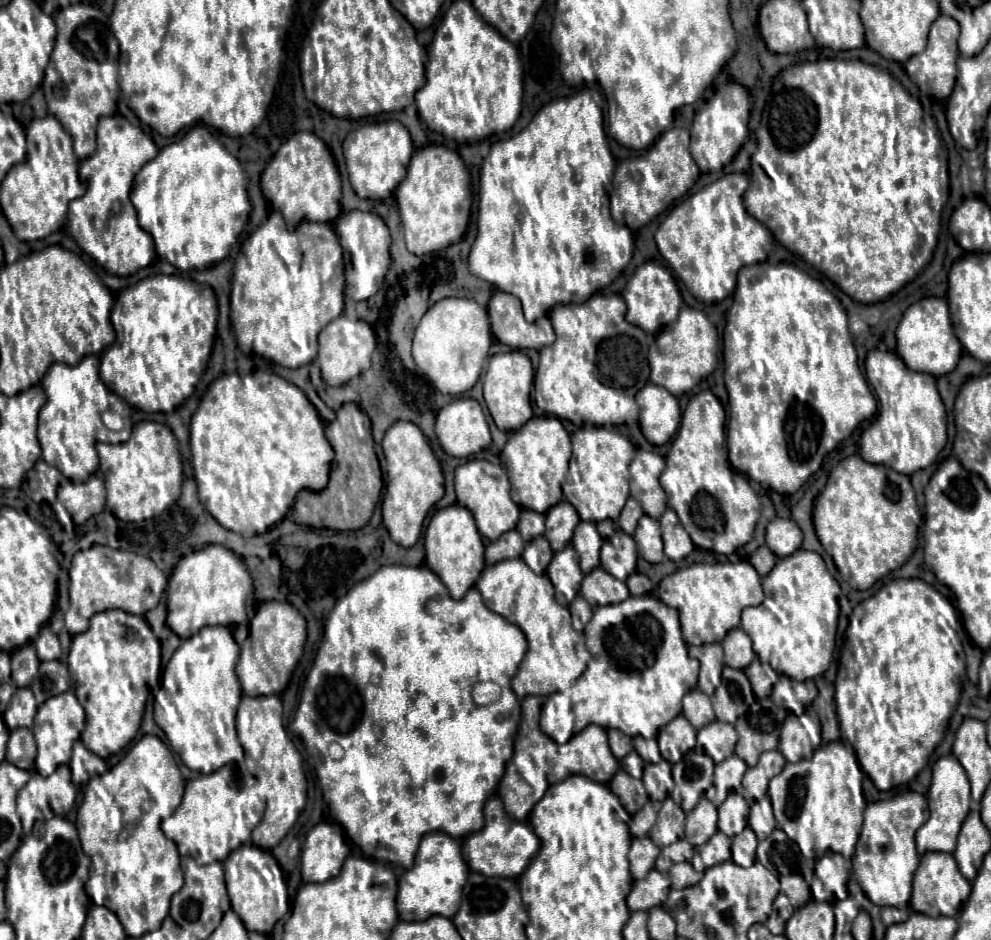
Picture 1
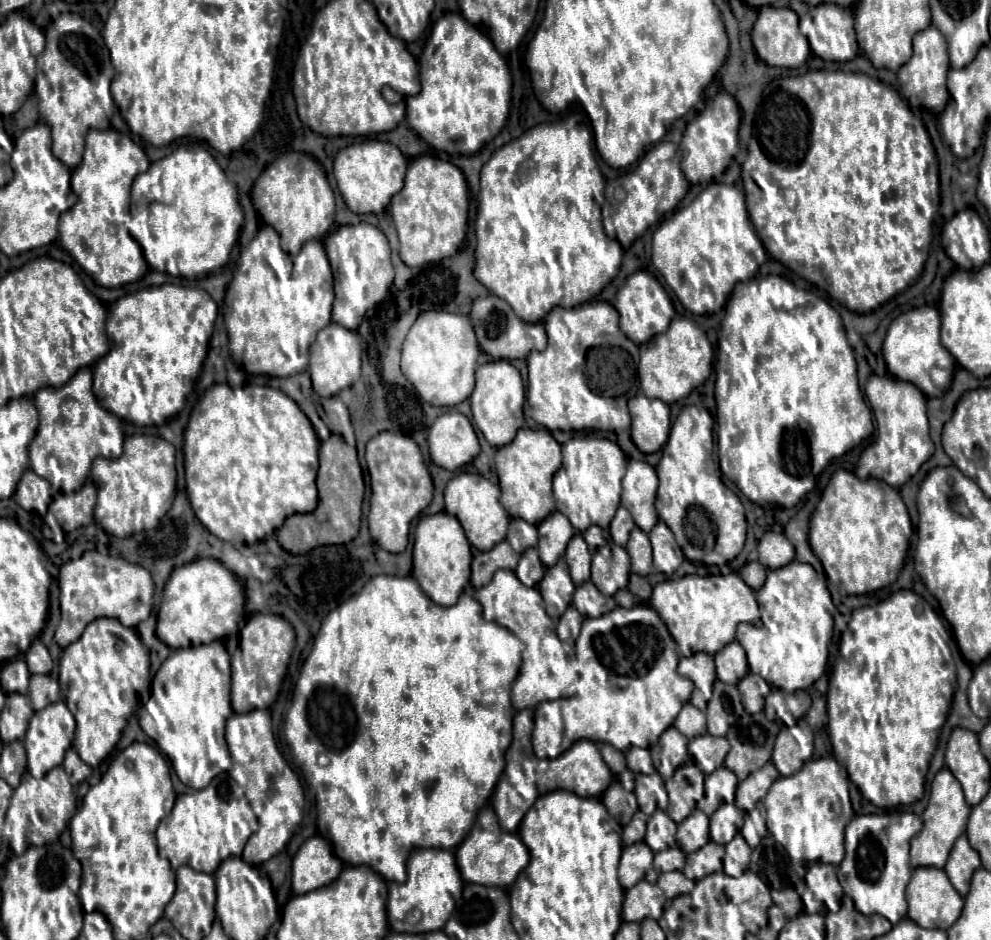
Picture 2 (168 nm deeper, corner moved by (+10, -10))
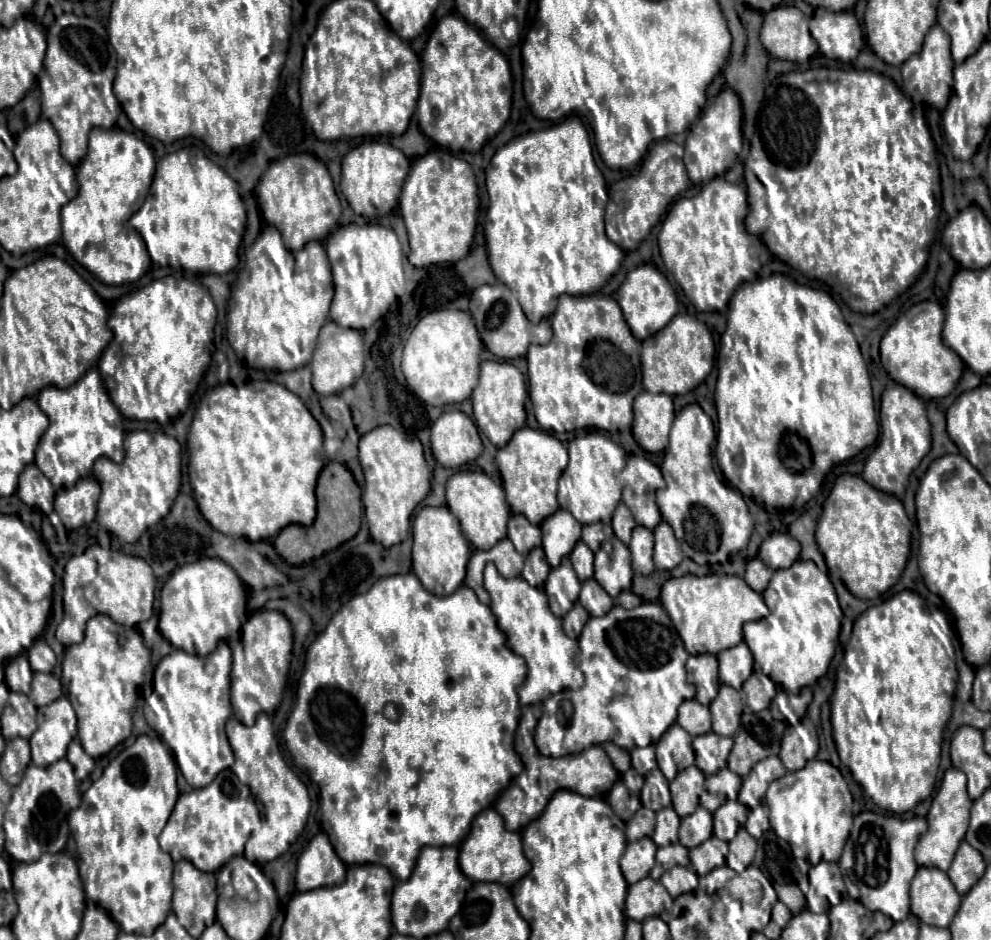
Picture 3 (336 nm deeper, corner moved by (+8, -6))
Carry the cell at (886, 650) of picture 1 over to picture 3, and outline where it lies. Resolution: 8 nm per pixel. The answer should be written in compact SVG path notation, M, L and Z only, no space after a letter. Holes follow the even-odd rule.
M901 591L895 597L869 607L859 615L855 621L851 634L851 640L845 646L843 662L837 671L833 697L830 697L831 725L833 725L833 739L837 745L837 753L841 763L851 771L853 779L863 787L863 791L873 799L875 805L879 805L885 811L891 813L905 813L913 809L917 803L927 799L933 793L937 769L941 761L941 741L943 741L943 729L951 717L953 707L953 695L957 687L957 669L955 665L955 649L952 643L953 635L949 635L941 626L949 626L947 615L940 609L928 605L913 591Z

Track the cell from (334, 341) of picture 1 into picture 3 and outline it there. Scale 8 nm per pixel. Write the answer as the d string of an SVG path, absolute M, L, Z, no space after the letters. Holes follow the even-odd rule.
M327 321L323 325L323 331L319 331L319 343L311 361L313 371L313 389L319 395L335 395L343 389L351 387L361 375L363 375L363 337L361 331L339 327L333 321Z

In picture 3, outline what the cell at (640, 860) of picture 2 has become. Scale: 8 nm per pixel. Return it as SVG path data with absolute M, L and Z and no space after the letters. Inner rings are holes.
M649 837L627 843L627 851L621 859L621 871L629 885L649 875L649 871L655 865L655 851L657 847Z

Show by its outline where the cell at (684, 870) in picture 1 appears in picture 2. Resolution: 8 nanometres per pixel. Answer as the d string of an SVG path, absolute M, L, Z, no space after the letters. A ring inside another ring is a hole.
M671 871L671 873L661 873L657 885L665 891L667 899L675 899L677 895L685 895L691 893L693 889L693 881L689 881L681 871Z

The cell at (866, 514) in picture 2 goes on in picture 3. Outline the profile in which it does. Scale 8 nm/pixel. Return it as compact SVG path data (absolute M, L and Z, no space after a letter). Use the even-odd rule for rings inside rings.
M841 475L823 505L815 539L829 573L839 575L855 597L877 599L899 581L905 569L912 526L897 497L873 489L857 475Z

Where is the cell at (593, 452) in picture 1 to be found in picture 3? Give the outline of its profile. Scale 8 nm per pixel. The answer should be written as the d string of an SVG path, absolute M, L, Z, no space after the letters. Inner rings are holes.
M587 433L575 437L569 443L569 465L559 481L557 499L559 505L573 513L575 519L583 525L591 523L611 523L611 515L621 501L621 481L619 475L625 467L627 453L621 445L605 439L601 433Z

